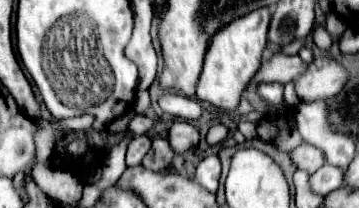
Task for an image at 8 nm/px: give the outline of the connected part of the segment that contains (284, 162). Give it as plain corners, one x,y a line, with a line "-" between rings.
256,139
256,141
250,141
248,143
250,147
256,147
256,149
260,149
260,151
264,151
264,153
268,153
276,163
278,163
278,167
284,171
284,175
286,175
286,181
288,183
292,183
292,173
296,171
294,167
292,167
292,163
290,163
290,157
286,155
286,153
282,153
282,151
278,151
272,143
264,143
264,141
260,141
260,139

